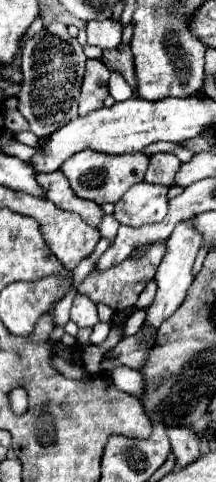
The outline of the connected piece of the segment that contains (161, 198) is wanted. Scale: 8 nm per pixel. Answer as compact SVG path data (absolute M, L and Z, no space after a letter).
M140 182L140 184L132 186L124 194L124 198L120 198L116 202L114 218L120 224L132 226L132 228L162 222L168 212L166 192L168 192L166 186Z

